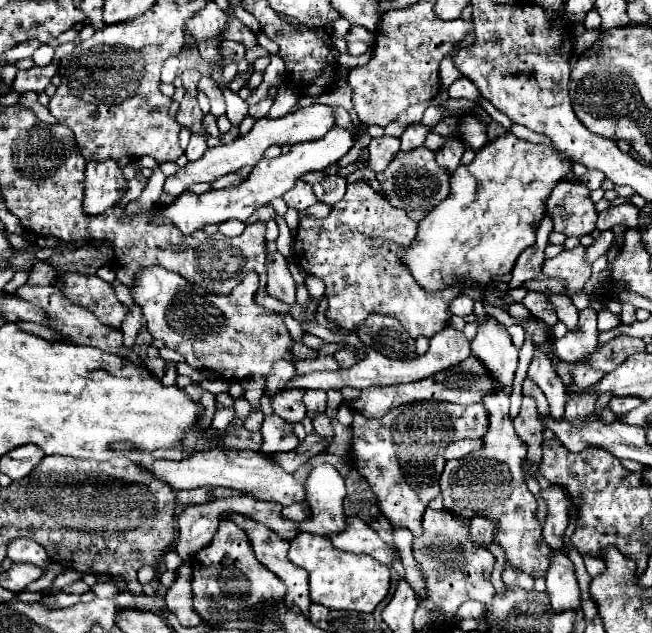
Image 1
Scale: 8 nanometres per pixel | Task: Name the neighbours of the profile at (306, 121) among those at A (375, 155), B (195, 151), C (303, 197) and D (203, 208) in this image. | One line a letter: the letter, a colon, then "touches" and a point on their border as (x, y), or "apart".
A: apart
B: touches (199, 157)
C: apart
D: touches (314, 139)

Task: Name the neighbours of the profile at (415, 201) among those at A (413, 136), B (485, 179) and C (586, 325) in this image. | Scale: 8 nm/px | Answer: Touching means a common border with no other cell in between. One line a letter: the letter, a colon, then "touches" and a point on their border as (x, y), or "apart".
A: touches (412, 149)
B: touches (440, 201)
C: apart

